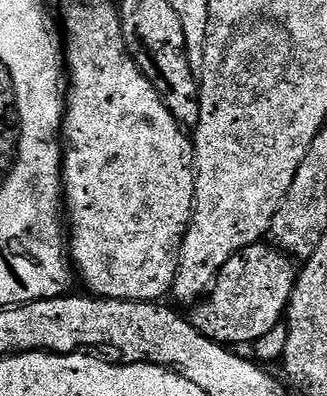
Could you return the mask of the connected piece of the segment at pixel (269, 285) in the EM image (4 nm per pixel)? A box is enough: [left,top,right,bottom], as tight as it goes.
[190,241,297,345]

